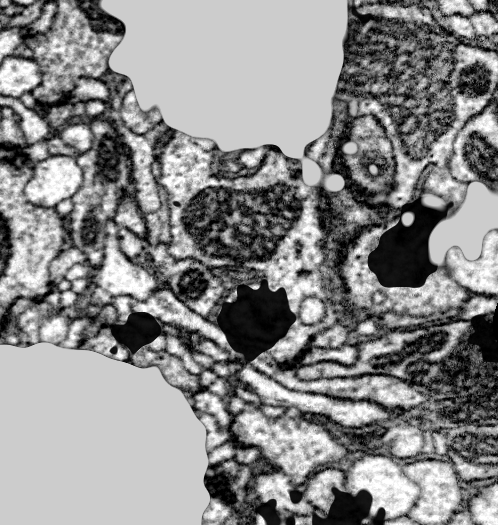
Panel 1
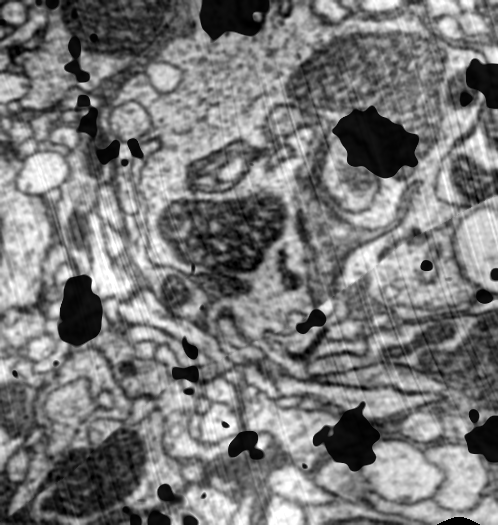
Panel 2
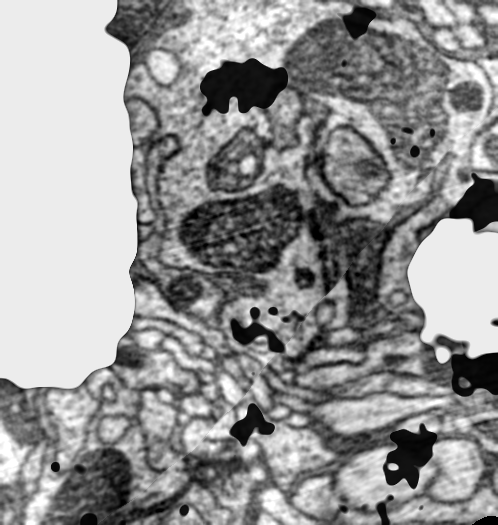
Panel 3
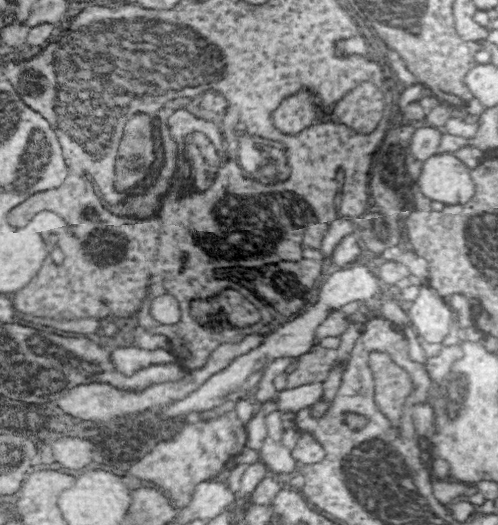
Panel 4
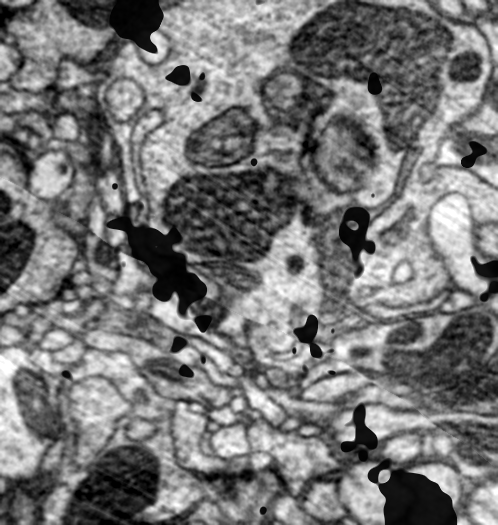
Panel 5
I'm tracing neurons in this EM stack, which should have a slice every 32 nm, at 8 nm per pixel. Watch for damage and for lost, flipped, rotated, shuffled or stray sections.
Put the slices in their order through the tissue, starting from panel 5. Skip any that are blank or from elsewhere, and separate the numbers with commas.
5, 3, 2, 1, 4

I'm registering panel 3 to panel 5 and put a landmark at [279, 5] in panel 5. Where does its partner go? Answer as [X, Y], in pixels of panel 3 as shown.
[274, 19]

